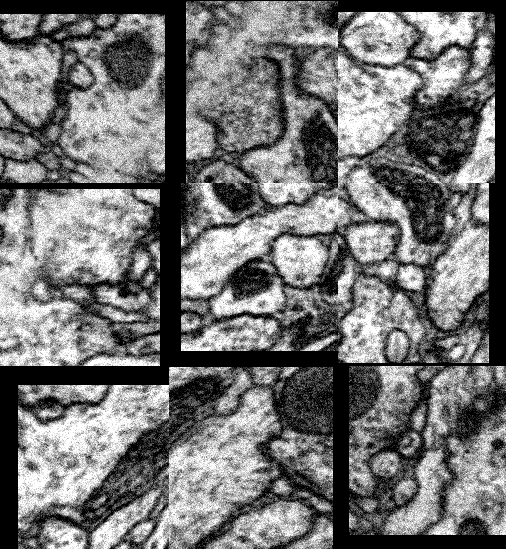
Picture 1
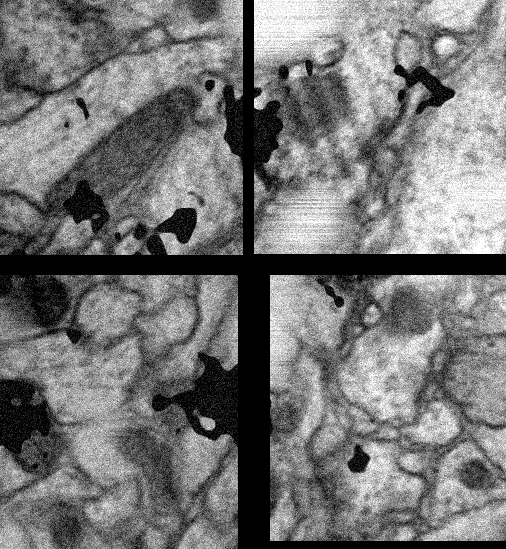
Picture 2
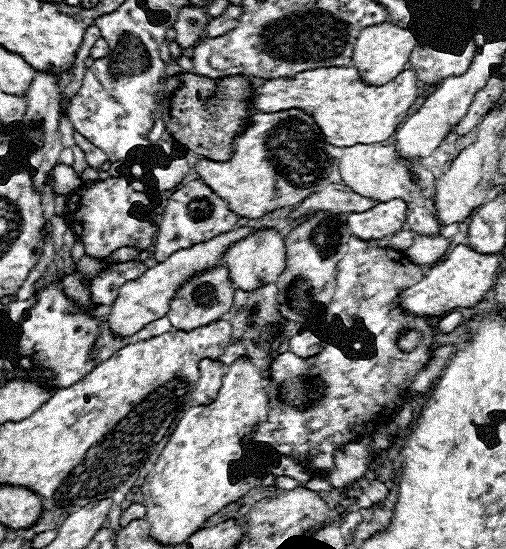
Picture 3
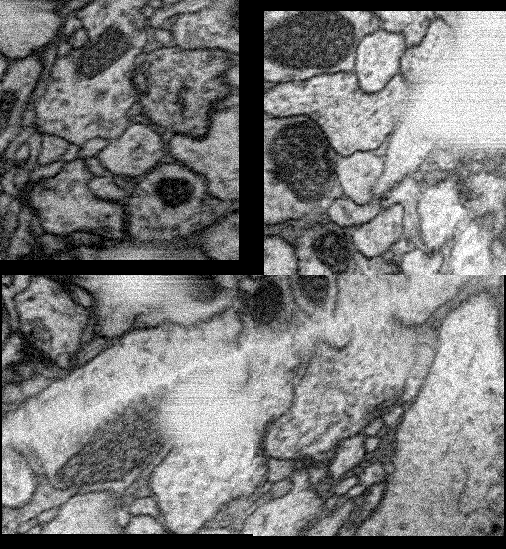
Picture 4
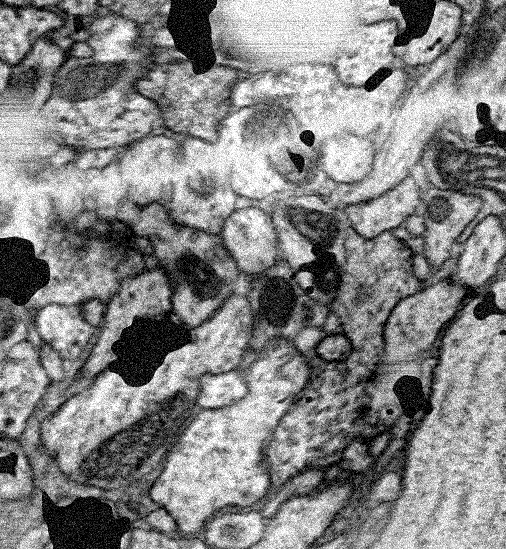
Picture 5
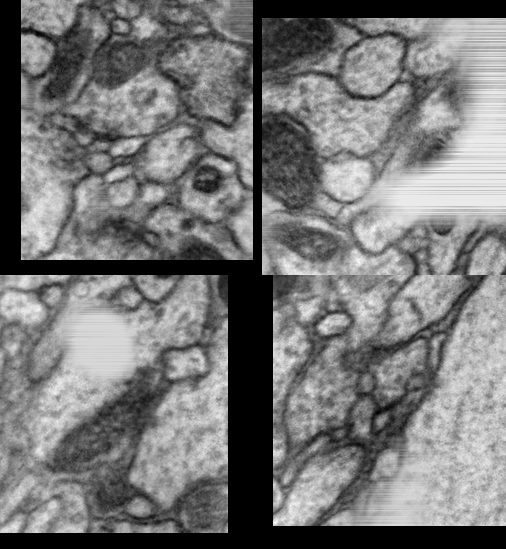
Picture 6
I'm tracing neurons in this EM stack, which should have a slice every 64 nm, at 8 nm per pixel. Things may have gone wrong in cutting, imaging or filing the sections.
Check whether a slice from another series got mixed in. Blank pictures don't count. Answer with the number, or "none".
none

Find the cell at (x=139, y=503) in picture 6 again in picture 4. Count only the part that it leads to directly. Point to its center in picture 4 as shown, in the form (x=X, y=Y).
(x=142, y=506)

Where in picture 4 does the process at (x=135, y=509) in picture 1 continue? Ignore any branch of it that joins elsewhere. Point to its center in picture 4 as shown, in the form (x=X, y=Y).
(x=81, y=509)

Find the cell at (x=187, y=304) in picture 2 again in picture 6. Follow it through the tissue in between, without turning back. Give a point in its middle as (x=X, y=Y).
(x=438, y=52)

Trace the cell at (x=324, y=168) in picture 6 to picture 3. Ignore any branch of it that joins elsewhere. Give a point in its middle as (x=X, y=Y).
(x=375, y=172)

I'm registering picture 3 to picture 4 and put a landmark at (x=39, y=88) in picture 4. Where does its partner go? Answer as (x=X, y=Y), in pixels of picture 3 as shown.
(x=68, y=93)

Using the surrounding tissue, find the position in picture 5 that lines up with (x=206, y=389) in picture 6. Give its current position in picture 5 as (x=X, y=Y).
(x=239, y=414)

